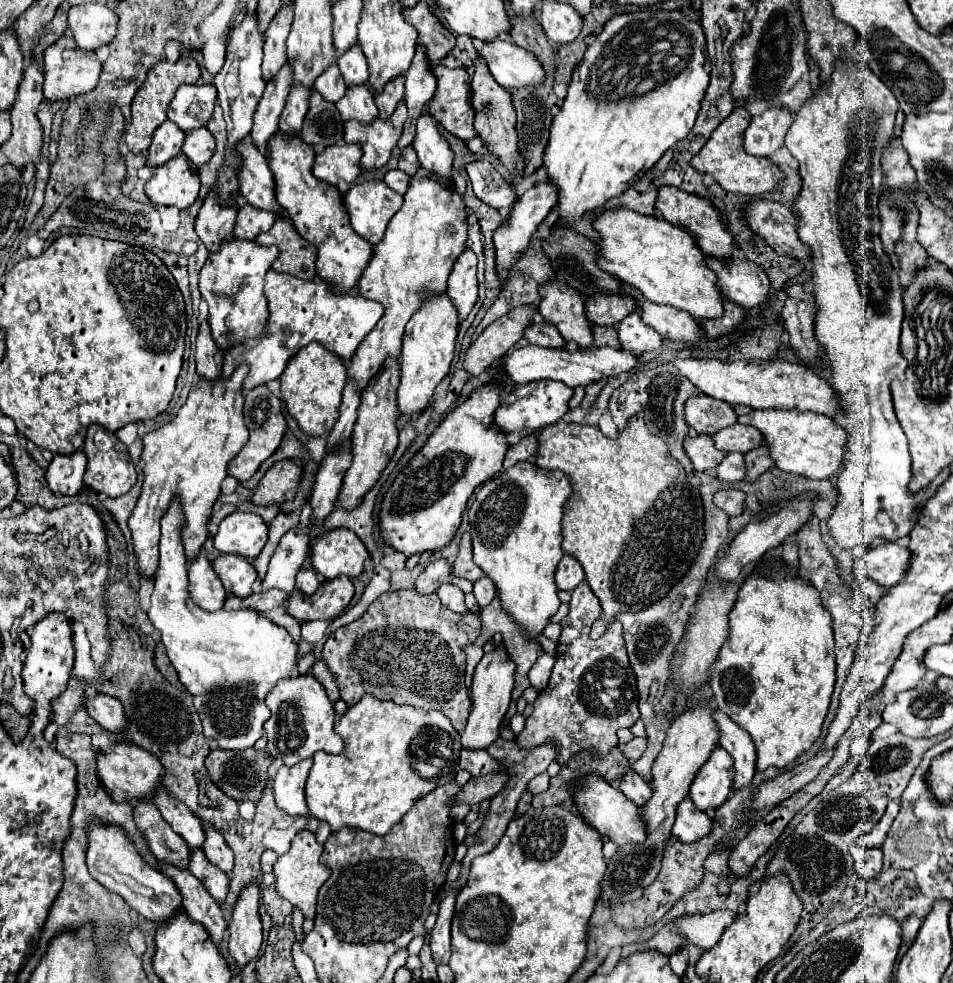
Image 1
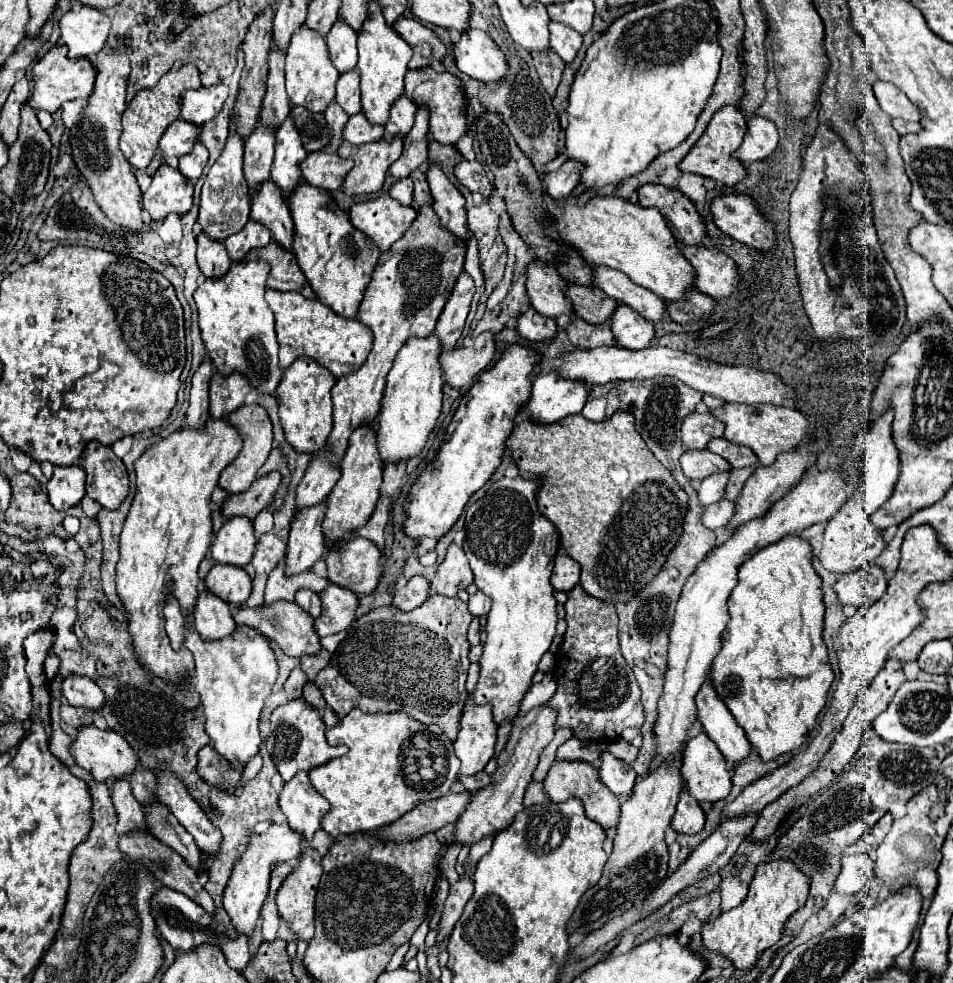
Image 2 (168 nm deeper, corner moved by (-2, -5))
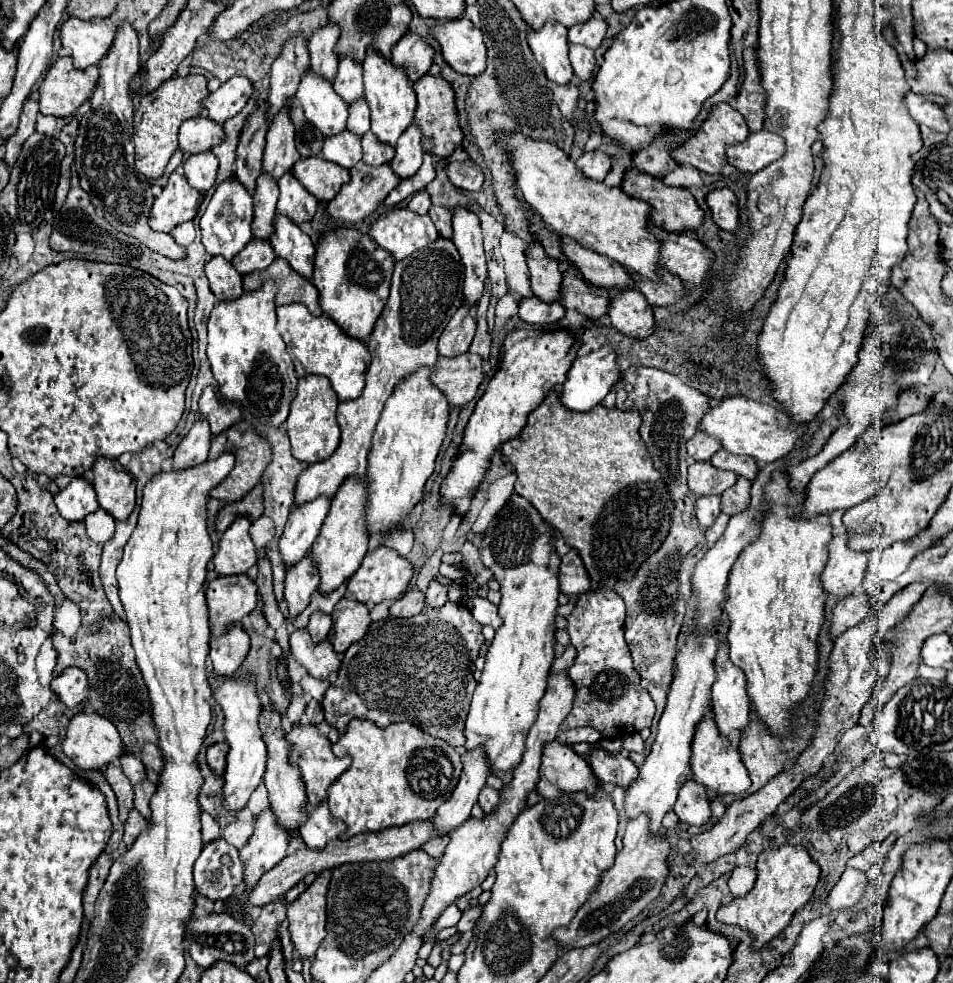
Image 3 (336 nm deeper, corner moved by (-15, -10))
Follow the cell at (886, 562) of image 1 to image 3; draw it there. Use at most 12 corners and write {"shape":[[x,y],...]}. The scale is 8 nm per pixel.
{"shape":[[865,592],[839,600],[833,608],[829,636],[847,628],[867,618]]}

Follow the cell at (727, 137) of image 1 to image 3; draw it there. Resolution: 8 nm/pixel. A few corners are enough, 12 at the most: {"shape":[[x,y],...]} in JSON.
{"shape":[[729,104],[711,108],[701,128],[671,150],[677,164],[719,174],[725,148],[749,136]]}

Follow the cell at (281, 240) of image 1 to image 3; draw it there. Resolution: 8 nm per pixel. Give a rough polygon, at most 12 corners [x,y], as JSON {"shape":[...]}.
{"shape":[[283,258],[243,276],[243,292],[265,280],[277,284],[277,306],[299,302],[323,314],[317,288],[295,274]]}

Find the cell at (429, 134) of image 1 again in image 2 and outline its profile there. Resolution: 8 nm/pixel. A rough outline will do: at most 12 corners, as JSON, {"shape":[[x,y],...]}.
{"shape":[[438,163],[426,179],[442,225],[466,241],[462,193]]}

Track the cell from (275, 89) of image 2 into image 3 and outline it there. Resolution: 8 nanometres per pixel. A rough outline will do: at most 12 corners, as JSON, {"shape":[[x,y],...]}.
{"shape":[[287,108],[267,130],[263,172],[279,180],[301,158]]}

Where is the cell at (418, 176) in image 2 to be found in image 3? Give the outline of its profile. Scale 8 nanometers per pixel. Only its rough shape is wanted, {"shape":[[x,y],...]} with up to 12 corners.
{"shape":[[431,206],[429,218],[443,238],[451,238],[451,212]]}

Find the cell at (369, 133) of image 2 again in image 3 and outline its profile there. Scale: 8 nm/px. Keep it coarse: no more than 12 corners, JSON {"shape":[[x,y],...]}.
{"shape":[[369,132],[361,138],[363,162],[381,166],[391,162],[395,150],[375,140]]}

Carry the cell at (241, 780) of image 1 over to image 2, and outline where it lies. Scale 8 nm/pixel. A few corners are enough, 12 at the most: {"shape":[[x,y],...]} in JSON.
{"shape":[[210,745],[198,751],[198,775],[218,789],[234,791],[240,769]]}

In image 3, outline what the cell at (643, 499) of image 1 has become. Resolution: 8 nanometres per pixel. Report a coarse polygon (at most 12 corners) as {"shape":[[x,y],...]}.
{"shape":[[553,388],[501,446],[593,584],[667,536],[641,418]]}

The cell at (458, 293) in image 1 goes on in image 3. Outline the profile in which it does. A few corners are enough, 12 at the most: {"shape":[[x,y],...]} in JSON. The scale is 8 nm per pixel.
{"shape":[[459,308],[439,336],[441,356],[465,354],[475,334],[475,308]]}

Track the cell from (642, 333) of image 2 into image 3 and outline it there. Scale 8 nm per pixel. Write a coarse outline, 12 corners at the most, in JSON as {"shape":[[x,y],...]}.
{"shape":[[635,288],[609,290],[611,324],[633,338],[655,330]]}

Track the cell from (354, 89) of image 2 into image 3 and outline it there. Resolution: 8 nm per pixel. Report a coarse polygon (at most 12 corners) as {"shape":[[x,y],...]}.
{"shape":[[363,98],[349,106],[347,130],[369,132],[369,110]]}

